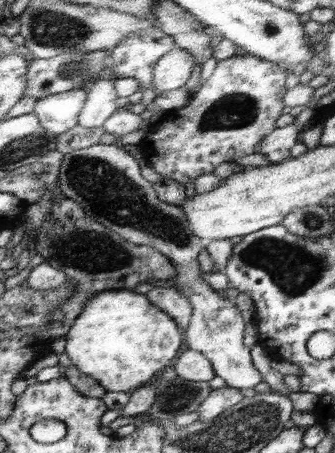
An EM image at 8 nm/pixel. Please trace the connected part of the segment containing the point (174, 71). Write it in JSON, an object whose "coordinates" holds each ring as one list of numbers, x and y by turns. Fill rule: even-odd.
{"coordinates":[[173,47,153,67,154,88,161,93,186,87,195,65,193,55]]}

